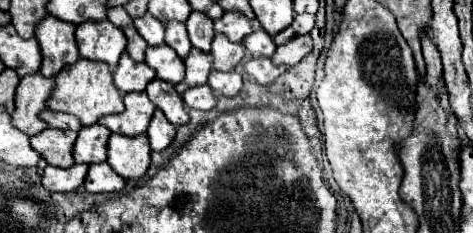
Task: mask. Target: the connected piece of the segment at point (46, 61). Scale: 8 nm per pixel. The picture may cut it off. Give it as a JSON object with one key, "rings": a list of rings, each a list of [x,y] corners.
{"rings":[[[46,17],[38,23],[36,39],[42,47],[40,73],[44,77],[56,77],[64,67],[70,67],[80,59],[74,29],[76,27],[66,25],[56,17]]]}

